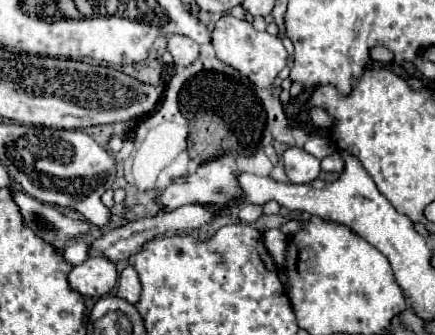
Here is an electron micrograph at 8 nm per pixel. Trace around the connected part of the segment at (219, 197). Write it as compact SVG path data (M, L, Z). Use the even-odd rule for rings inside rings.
M225 153L217 159L211 159L203 165L199 165L199 169L187 177L187 183L173 183L169 185L163 193L159 193L157 201L163 205L161 211L171 211L171 209L177 209L181 205L187 205L187 203L215 203L215 205L229 205L233 199L237 199L241 195L241 189L237 185L237 175L233 173L235 171L235 157L231 153Z

